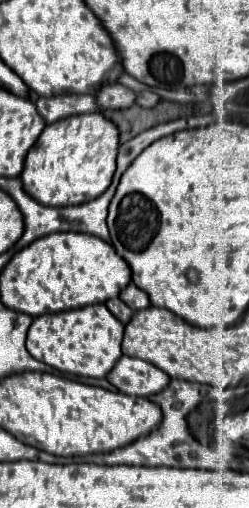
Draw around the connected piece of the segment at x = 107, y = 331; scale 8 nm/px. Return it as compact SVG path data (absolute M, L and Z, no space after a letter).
M90 305L74 311L36 317L28 329L26 349L34 359L62 373L80 377L106 377L114 363L122 357L122 335L124 325L104 305Z

